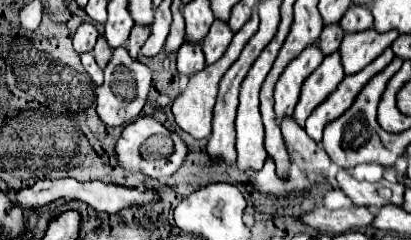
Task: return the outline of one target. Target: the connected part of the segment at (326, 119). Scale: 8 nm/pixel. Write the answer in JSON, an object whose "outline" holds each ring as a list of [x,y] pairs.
{"outline":[[[391,48],[387,52],[383,52],[383,56],[379,56],[379,60],[375,60],[375,64],[363,68],[363,72],[355,74],[355,76],[347,76],[339,88],[323,102],[319,104],[319,108],[315,108],[315,112],[307,118],[307,124],[305,124],[305,130],[307,134],[311,136],[311,140],[315,140],[317,144],[321,142],[321,136],[323,136],[323,130],[329,122],[337,120],[339,116],[343,116],[351,104],[355,102],[357,94],[363,90],[363,86],[375,76],[379,74],[381,70],[385,70],[393,60],[393,54],[391,54]]]}

